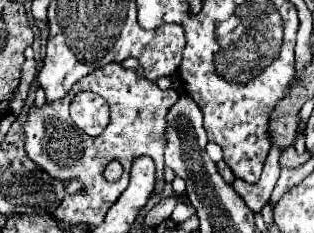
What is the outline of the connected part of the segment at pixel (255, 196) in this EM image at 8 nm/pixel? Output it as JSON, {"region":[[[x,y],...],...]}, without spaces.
{"region":[[[273,143],[269,157],[265,161],[265,167],[263,167],[263,175],[257,183],[247,183],[243,179],[233,181],[233,189],[243,197],[243,201],[247,203],[249,209],[261,211],[261,207],[269,201],[269,195],[271,195],[271,191],[279,179],[279,173],[281,173],[281,167],[279,167],[281,153],[283,153],[283,147]]]}

